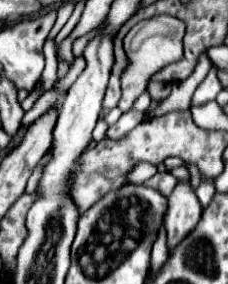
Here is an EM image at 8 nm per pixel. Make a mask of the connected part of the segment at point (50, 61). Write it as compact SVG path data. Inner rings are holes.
M46 40L46 44L44 44L44 54L46 54L44 74L42 74L40 82L30 90L28 98L22 102L22 108L24 108L26 112L28 112L28 110L34 106L34 102L36 102L46 90L50 90L50 88L54 86L54 82L56 82L56 64L58 64L58 60L56 60L56 50L54 50L54 42L52 42L52 40Z

